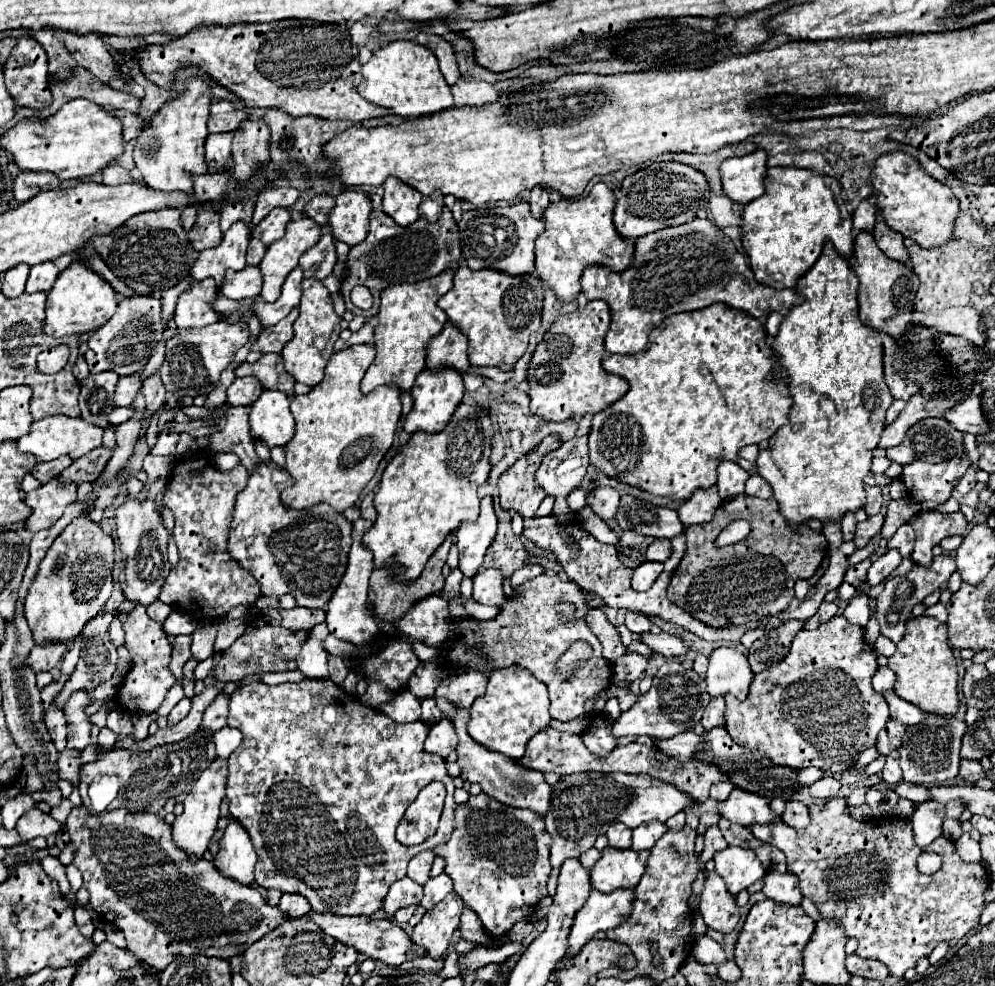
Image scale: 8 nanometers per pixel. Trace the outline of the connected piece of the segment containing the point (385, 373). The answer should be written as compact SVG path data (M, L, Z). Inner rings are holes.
M453 269L443 271L441 275L421 283L391 285L381 291L381 305L377 315L379 323L375 327L377 355L361 381L361 391L365 395L383 385L395 385L401 391L409 391L413 387L417 373L425 369L425 343L433 335L437 335L437 331L441 331L441 327L447 321L447 315L441 307L437 307L437 301L451 287L453 287Z

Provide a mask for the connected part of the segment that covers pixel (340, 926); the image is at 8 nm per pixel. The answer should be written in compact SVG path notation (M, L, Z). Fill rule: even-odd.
M313 913L313 921L333 939L347 943L351 947L355 947L359 953L365 953L371 959L379 959L387 965L401 965L405 961L413 961L417 957L425 957L427 951L425 947L419 947L417 943L413 943L409 939L409 935L395 925L393 921L387 919L371 919L371 917L337 917L337 915L315 915Z

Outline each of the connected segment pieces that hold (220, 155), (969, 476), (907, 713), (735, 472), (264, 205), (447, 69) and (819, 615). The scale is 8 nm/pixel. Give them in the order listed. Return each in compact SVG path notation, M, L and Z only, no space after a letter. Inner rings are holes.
M233 131L209 133L205 141L205 161L209 171L221 171L231 167L231 139Z
M969 467L969 469L967 469L967 473L959 479L959 483L957 483L955 491L957 491L959 495L965 495L965 493L969 493L969 491L975 487L975 483L977 483L977 479L975 479L975 469L973 469L973 467Z
M887 693L885 695L885 701L889 705L889 711L891 711L891 717L903 725L917 725L923 717L923 711L917 707L917 705L911 705L903 699L899 699L895 693Z
M721 461L719 467L717 467L717 475L719 475L717 487L719 487L721 499L727 499L727 497L743 493L745 481L749 479L749 473L745 469L741 469L733 461Z
M271 187L257 195L255 201L255 213L251 227L255 227L273 207L291 207L299 197L299 191L293 187Z
M419 33L415 37L415 41L429 47L435 53L435 57L439 61L439 69L445 75L445 81L449 85L453 85L459 79L459 69L457 69L457 63L455 63L455 53L453 53L451 43L447 43L439 35L429 35L429 33Z
M823 601L821 607L819 607L819 611L817 611L817 613L815 613L807 623L805 623L805 627L807 627L807 629L813 629L813 627L821 625L823 621L831 619L833 615L837 615L837 611L839 611L837 603L827 603L827 601Z

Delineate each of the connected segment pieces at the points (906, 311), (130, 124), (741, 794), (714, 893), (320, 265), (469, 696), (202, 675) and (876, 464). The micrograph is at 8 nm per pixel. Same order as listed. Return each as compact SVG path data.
M861 231L855 237L855 275L859 277L859 317L865 325L885 331L889 335L901 335L907 323L911 323L913 299L919 287L919 279L913 269L901 261L887 257L875 243L873 235Z
M115 111L115 117L121 119L123 123L123 141L131 141L139 135L139 129L145 125L135 113L127 113L127 111Z
M735 787L725 803L719 805L719 815L729 819L731 823L739 823L743 827L749 825L769 825L775 821L771 805L765 797Z
M711 871L705 877L705 889L699 901L699 913L707 927L717 929L721 933L729 933L735 929L739 921L739 907L735 905L735 897L731 897L725 889L723 879Z
M325 231L325 233L321 235L321 239L319 239L311 249L307 249L307 251L301 255L299 265L303 267L305 277L325 279L325 277L333 271L335 261L337 261L335 241L333 241L331 233Z
M461 671L459 675L453 673L435 691L435 697L441 697L459 709L469 709L473 701L485 693L487 677L483 677L479 671Z
M214 655L208 657L206 660L198 663L194 670L194 680L204 680L213 668Z
M877 451L875 457L873 457L873 467L871 467L871 471L873 471L873 473L885 473L889 465L891 465L891 461L885 459L885 453L883 453L883 451Z

